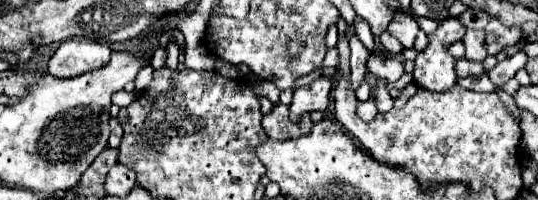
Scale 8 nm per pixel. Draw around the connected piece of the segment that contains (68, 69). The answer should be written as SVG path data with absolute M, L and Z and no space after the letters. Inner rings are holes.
M66 41L48 63L48 73L58 79L78 77L100 69L110 61L110 47L92 41Z

